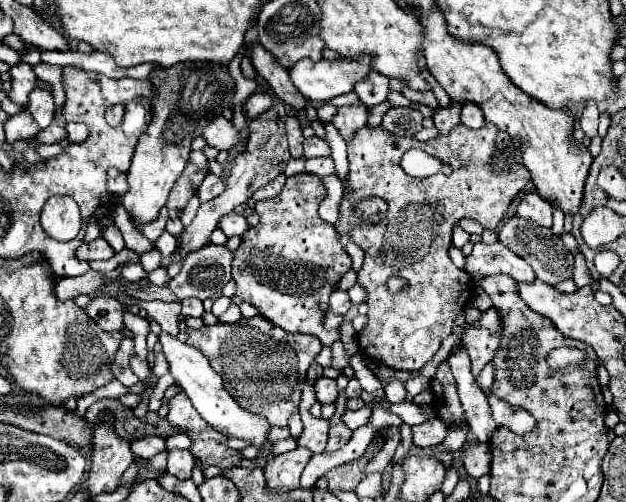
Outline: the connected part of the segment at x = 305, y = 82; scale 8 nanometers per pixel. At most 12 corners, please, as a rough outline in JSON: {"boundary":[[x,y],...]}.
{"boundary":[[369,59],[297,61],[289,69],[305,99],[329,101],[371,73]]}

